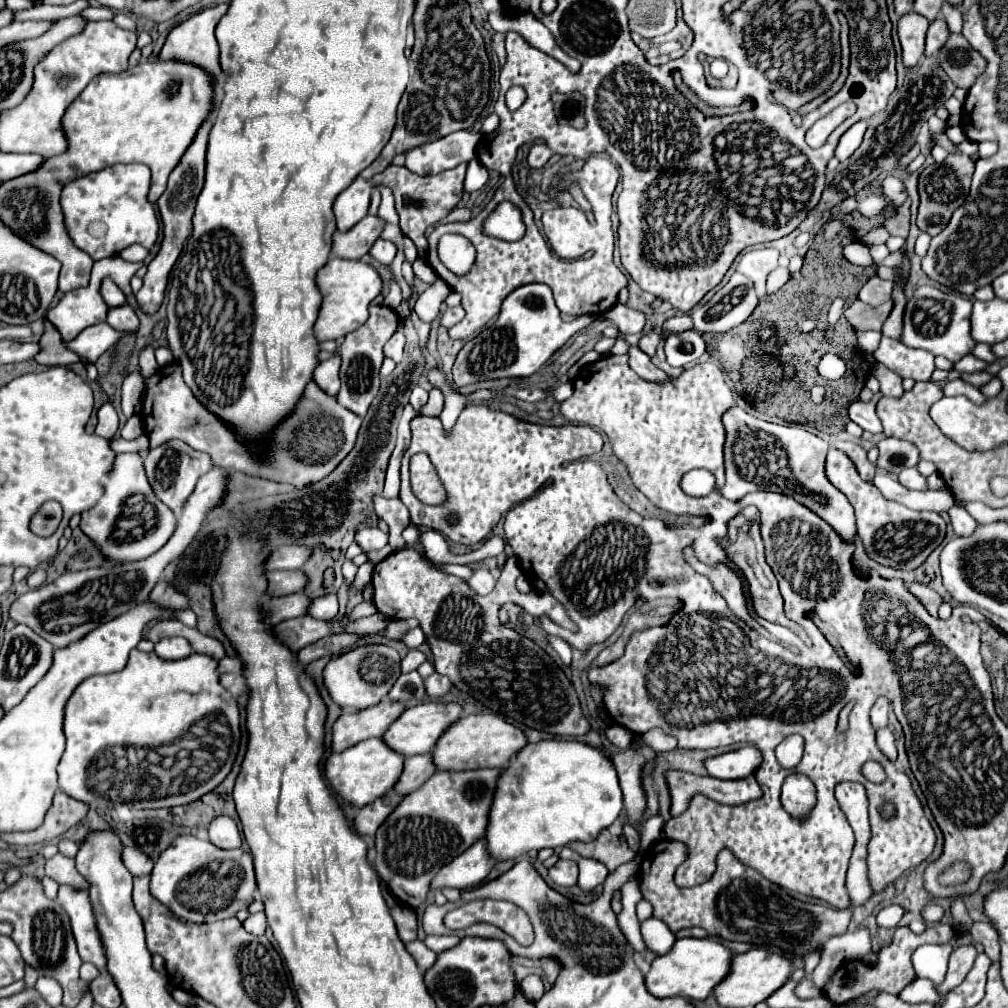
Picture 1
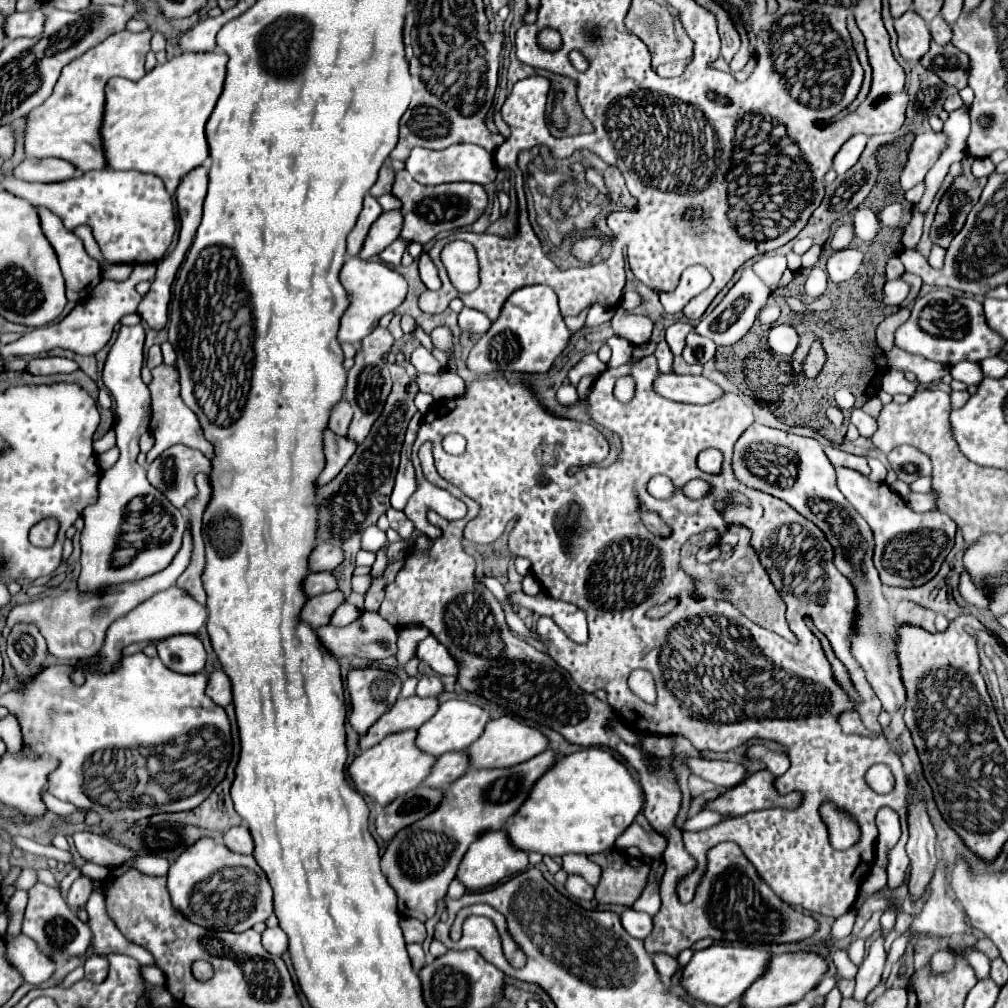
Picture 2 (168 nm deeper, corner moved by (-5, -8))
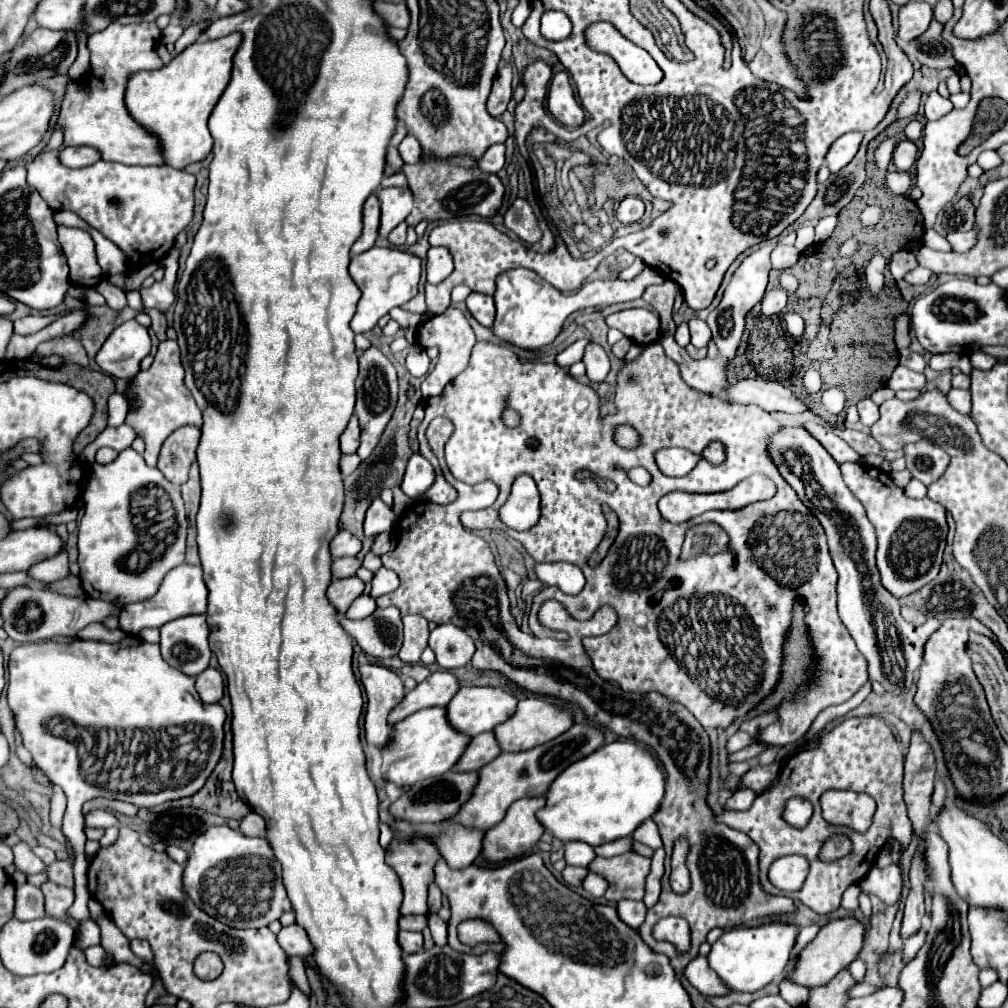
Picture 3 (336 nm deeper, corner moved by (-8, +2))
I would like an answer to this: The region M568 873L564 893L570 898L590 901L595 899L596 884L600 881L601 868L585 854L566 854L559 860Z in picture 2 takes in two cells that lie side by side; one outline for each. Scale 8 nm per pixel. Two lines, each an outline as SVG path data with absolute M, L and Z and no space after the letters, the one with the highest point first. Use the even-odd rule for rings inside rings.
M566 854L559 860L563 871L568 875L578 875L596 888L596 884L600 881L601 868L598 864L593 863L589 856L585 854Z
M569 875L563 888L564 893L570 898L577 900L590 901L595 899L595 887L586 883L584 879L578 875Z

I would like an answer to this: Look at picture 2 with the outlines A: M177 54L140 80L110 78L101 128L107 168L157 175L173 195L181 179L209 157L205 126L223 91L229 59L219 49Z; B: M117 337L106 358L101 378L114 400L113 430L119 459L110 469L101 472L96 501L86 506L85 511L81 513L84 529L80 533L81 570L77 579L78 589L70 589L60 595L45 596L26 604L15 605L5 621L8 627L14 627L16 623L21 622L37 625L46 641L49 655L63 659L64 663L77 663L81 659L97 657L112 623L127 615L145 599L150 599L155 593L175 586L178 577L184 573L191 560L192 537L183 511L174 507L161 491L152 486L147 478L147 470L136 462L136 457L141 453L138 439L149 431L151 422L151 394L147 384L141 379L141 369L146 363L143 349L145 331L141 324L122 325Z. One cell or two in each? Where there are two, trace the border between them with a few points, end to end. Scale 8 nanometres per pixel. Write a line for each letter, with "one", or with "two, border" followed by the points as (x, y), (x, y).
A: one
B: two, border (187, 528), (172, 560), (154, 574), (112, 584), (100, 591), (78, 589)

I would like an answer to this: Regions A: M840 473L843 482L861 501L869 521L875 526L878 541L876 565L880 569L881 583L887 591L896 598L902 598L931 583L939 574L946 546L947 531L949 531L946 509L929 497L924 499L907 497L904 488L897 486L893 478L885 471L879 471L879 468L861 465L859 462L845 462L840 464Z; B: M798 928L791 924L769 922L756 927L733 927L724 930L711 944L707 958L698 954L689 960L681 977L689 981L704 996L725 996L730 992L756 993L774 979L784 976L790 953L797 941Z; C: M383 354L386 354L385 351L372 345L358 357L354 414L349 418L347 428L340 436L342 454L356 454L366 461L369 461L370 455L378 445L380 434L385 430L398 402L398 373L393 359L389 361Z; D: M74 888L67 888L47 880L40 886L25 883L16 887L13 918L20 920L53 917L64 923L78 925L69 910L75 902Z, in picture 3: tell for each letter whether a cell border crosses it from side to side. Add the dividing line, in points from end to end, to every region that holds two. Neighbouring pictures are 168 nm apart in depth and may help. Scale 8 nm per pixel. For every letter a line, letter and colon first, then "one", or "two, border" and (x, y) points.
A: one
B: two, border (707, 958), (709, 968), (730, 991)
C: two, border (355, 413), (359, 426), (359, 443), (355, 450), (356, 453)
D: two, border (40, 886), (39, 888), (43, 896), (43, 909), (46, 915)

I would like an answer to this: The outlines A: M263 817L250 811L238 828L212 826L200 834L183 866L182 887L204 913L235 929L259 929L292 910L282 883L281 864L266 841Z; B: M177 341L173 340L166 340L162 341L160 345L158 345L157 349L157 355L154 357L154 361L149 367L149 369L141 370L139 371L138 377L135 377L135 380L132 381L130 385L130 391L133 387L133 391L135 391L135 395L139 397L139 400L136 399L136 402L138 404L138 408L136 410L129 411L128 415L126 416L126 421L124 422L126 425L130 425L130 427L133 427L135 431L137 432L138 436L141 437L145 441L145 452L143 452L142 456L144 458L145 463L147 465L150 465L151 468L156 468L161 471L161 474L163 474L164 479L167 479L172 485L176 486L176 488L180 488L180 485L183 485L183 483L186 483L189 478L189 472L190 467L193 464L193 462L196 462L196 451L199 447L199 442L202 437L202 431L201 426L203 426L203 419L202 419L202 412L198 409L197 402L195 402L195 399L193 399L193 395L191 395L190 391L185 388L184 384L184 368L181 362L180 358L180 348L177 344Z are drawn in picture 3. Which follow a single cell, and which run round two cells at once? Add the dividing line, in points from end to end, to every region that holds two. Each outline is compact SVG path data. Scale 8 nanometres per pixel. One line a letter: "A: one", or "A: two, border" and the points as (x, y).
A: two, border (236, 829), (247, 836), (264, 838)
B: two, border (199, 428), (193, 424), (187, 424), (176, 429), (162, 443), (155, 463), (156, 467)

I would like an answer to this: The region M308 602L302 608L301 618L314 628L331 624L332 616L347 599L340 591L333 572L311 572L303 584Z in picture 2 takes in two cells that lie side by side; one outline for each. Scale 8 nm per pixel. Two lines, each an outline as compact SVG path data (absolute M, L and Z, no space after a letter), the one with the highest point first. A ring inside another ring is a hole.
M311 572L305 576L303 588L309 598L339 589L333 572Z
M340 588L328 593L321 593L316 597L310 597L302 608L301 618L304 622L310 623L314 630L317 627L331 624L332 616L340 604L345 602L345 599L347 598L340 591Z

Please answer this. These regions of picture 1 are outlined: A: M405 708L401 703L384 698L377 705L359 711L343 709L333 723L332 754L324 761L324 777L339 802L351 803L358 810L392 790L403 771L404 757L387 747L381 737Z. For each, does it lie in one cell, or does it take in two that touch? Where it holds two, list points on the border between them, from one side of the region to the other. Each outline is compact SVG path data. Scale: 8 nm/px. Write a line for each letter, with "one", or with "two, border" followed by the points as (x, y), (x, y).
A: two, border (380, 738), (366, 738), (345, 750), (332, 753)

